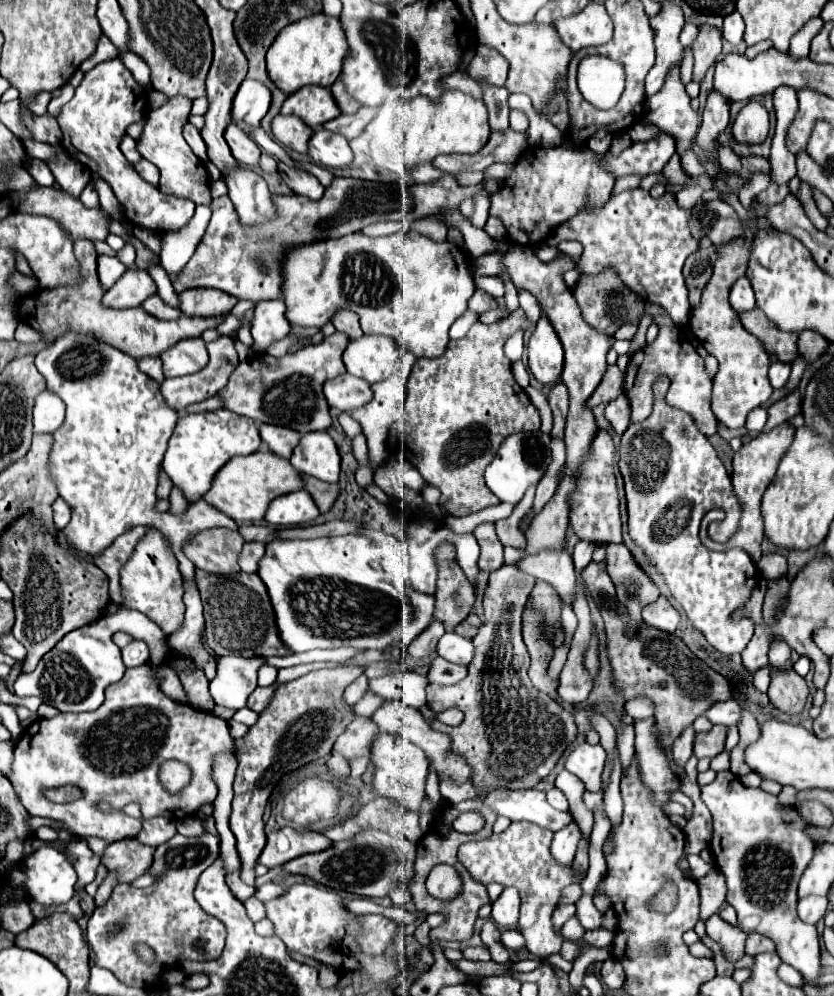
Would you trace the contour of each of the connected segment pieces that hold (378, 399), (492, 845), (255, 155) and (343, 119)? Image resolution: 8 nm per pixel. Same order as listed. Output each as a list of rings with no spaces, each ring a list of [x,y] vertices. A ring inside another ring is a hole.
[[[396,371],[392,377],[372,383],[372,401],[360,409],[350,411],[352,419],[356,419],[362,427],[362,433],[368,439],[370,465],[378,467],[388,457],[386,453],[386,435],[390,425],[404,411],[406,403],[406,379],[408,373]]]
[[[518,821],[502,833],[492,833],[484,841],[468,841],[458,849],[458,861],[466,867],[476,883],[488,887],[490,883],[500,883],[502,887],[516,887],[520,893],[520,925],[518,931],[526,939],[526,949],[540,959],[558,953],[562,947],[562,937],[556,933],[552,923],[552,913],[560,901],[562,889],[572,883],[580,883],[586,873],[572,867],[558,867],[550,855],[550,843],[554,833],[546,831],[534,823]]]
[[[230,123],[224,137],[226,137],[226,143],[230,145],[230,151],[232,151],[234,159],[240,165],[248,165],[250,169],[258,167],[260,147],[254,143],[254,139],[250,135],[246,135],[236,123]]]
[[[360,107],[354,115],[340,115],[332,121],[328,121],[326,129],[340,133],[346,139],[354,139],[364,131],[364,127],[374,119],[374,115],[376,115],[374,107]]]

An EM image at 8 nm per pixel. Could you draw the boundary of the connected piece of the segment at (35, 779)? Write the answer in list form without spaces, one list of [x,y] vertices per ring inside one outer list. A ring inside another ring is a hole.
[[[144,663],[140,667],[126,669],[124,677],[118,683],[108,685],[106,701],[96,711],[60,713],[52,719],[36,719],[32,725],[28,725],[16,743],[14,769],[10,775],[10,783],[14,785],[22,805],[26,807],[30,815],[60,821],[76,837],[100,837],[108,843],[114,843],[114,841],[136,837],[142,829],[142,819],[150,819],[158,815],[172,815],[174,817],[172,821],[178,821],[182,817],[196,815],[202,805],[214,803],[218,795],[218,787],[210,777],[212,759],[218,751],[224,751],[224,749],[230,749],[232,753],[236,753],[234,739],[228,733],[228,723],[216,715],[210,715],[206,711],[194,709],[184,703],[176,703],[170,697],[166,697],[160,691],[160,681],[152,665]],[[166,759],[178,759],[192,769],[190,785],[184,787],[176,795],[170,795],[158,781],[158,767]],[[62,785],[78,787],[84,793],[84,797],[72,803],[66,803],[62,809],[58,809],[58,805],[54,803],[46,803],[42,789],[62,787]],[[98,801],[108,801],[110,805],[114,805],[114,811],[100,813],[94,807]],[[128,803],[138,803],[142,807],[142,819],[132,819],[122,811],[122,807]]]

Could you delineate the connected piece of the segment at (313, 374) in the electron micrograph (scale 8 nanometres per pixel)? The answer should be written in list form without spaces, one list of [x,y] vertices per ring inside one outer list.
[[[334,333],[330,337],[324,337],[318,345],[308,345],[296,353],[288,353],[282,359],[262,355],[260,361],[254,359],[254,363],[240,363],[230,375],[228,385],[220,391],[224,407],[238,415],[254,419],[258,425],[282,425],[298,433],[328,429],[332,421],[322,385],[326,379],[346,371],[342,363],[342,353],[346,345],[348,337],[342,333]]]

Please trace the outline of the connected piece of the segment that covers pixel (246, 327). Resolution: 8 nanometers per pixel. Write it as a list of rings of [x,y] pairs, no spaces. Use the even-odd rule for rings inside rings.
[[[246,311],[246,323],[238,329],[238,339],[244,343],[244,345],[252,345],[252,335],[250,335],[250,327],[252,327],[252,311]]]

